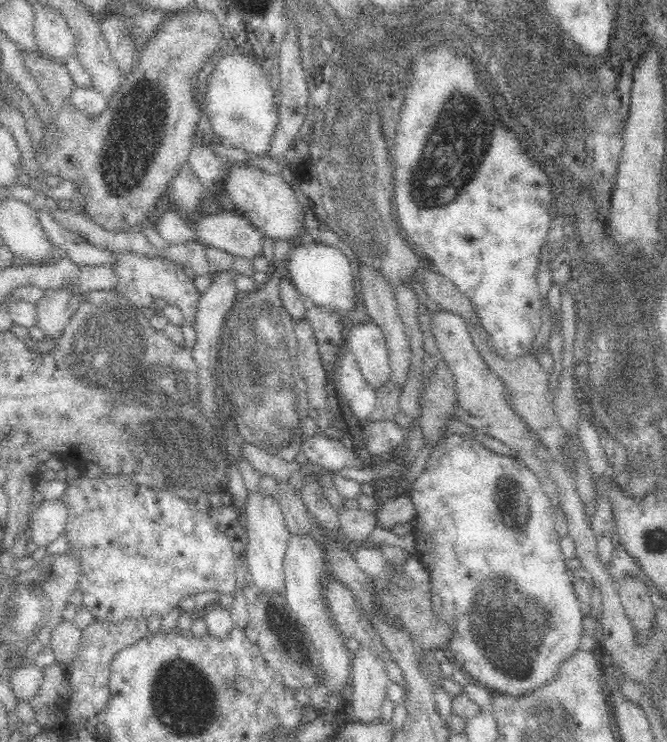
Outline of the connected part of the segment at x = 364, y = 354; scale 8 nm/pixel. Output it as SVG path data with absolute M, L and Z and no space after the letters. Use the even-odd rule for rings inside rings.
M371 319L349 325L346 347L360 367L362 377L374 389L380 389L391 373L389 348L383 330Z

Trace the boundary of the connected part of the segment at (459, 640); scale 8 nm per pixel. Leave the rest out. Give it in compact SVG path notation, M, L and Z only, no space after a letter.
M466 432L462 435L448 434L431 450L427 459L427 465L423 472L413 482L408 495L414 505L414 526L412 534L416 541L416 558L429 575L430 581L430 607L434 611L434 617L438 617L438 623L448 627L452 631L452 638L448 647L454 654L455 665L471 681L486 688L494 688L496 693L522 696L535 688L544 686L548 680L552 680L558 674L558 666L562 660L572 656L578 650L578 640L582 632L583 614L574 593L573 580L568 576L568 566L561 550L560 535L556 532L555 508L550 499L540 490L540 502L536 496L530 496L530 512L528 506L522 504L522 496L526 488L528 492L536 492L541 487L539 478L521 461L514 456L494 453L487 449L482 441L471 438Z

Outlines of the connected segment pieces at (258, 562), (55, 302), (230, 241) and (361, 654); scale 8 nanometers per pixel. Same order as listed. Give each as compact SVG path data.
M258 486L247 492L245 508L242 514L242 526L246 531L245 553L249 573L258 591L283 593L284 578L284 556L286 554L290 533L286 528L283 512L279 502L274 496L260 493Z
M48 290L36 304L35 325L42 330L49 343L61 336L82 300L83 297L73 296L69 290Z
M236 211L199 217L194 222L195 241L233 256L253 261L263 252L262 232Z
M361 647L351 656L350 702L347 705L351 723L372 724L379 720L385 700L384 691L389 686L382 661L370 649Z

